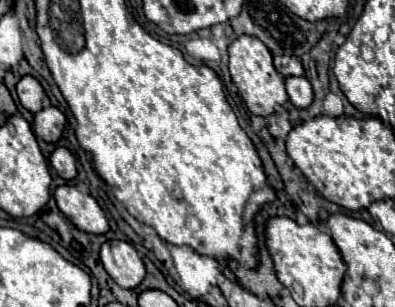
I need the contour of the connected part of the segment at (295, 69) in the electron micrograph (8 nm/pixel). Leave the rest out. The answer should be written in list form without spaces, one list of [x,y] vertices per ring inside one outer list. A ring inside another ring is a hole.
[[[277,55],[275,57],[275,67],[277,71],[283,75],[283,77],[289,77],[289,75],[303,75],[303,65],[297,57],[287,57],[287,55]]]

